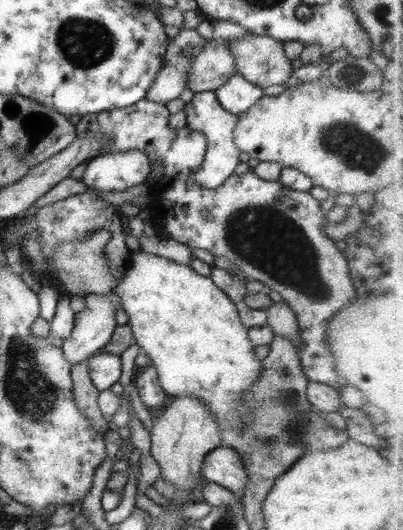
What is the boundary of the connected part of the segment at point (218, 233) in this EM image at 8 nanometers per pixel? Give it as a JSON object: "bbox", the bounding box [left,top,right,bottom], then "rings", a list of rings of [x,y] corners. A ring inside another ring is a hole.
{"bbox":[75,98,358,389],"rings":[[[145,98],[129,108],[83,115],[79,124],[75,126],[75,134],[77,137],[99,134],[103,140],[103,147],[98,155],[126,150],[143,151],[150,158],[152,168],[147,180],[152,198],[147,208],[151,212],[153,226],[163,230],[166,238],[176,240],[189,248],[200,248],[211,252],[215,257],[229,259],[244,276],[247,276],[247,280],[259,280],[266,290],[272,289],[279,292],[282,301],[287,302],[295,313],[299,324],[302,342],[298,348],[298,357],[305,376],[309,381],[328,384],[336,389],[348,386],[347,379],[344,379],[334,367],[334,356],[325,339],[330,319],[346,304],[357,300],[358,292],[349,279],[345,253],[341,252],[335,241],[323,232],[322,224],[327,223],[328,220],[319,200],[315,200],[310,192],[287,188],[281,184],[281,181],[263,180],[253,171],[242,175],[233,173],[216,189],[201,186],[194,174],[206,154],[205,134],[191,131],[186,127],[175,131],[169,127],[169,117],[167,106]],[[154,160],[159,160],[163,164],[163,173],[155,182],[151,182],[155,169]],[[204,212],[209,212],[212,217],[204,218]]]}

